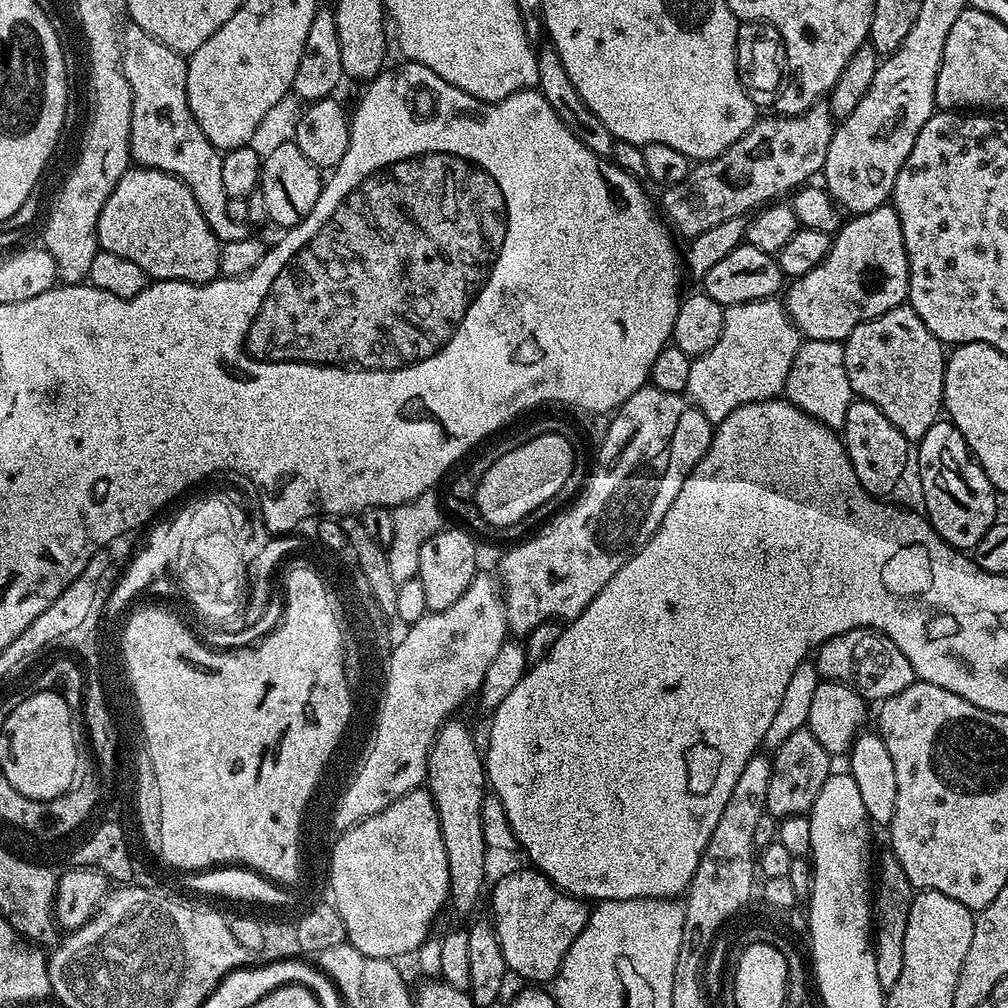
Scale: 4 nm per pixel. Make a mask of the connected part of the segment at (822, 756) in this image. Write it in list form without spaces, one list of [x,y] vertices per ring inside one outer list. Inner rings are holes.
[[[807,727],[799,728],[780,748],[775,749],[771,757],[772,773],[770,774],[770,790],[768,791],[767,811],[777,818],[785,816],[802,816],[810,813],[818,798],[818,790],[822,790],[822,782],[829,776],[830,754],[814,738]]]

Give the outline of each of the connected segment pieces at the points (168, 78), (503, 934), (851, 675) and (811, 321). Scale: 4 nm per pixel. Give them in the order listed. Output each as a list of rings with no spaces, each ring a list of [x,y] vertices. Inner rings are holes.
[[[129,23],[123,29],[122,47],[124,73],[132,87],[132,117],[130,118],[130,138],[128,139],[131,159],[139,167],[157,168],[163,172],[169,172],[172,176],[177,176],[194,194],[194,198],[202,210],[202,218],[206,218],[206,222],[217,240],[228,243],[248,238],[250,236],[249,225],[245,221],[230,218],[230,213],[226,210],[226,202],[229,197],[226,187],[222,186],[223,155],[220,149],[215,148],[206,138],[206,134],[202,134],[194,114],[190,114],[190,102],[186,98],[187,59],[170,46],[158,42],[158,38],[146,34],[146,30],[142,30],[133,23]]]
[[[523,866],[517,872],[504,876],[492,888],[492,917],[490,923],[496,930],[496,937],[502,946],[502,958],[506,958],[509,972],[517,972],[526,982],[555,981],[556,971],[562,966],[562,958],[566,958],[566,950],[582,934],[588,921],[589,905],[579,896],[570,896],[560,891],[555,884],[537,872],[531,866]]]
[[[855,628],[830,638],[816,649],[814,663],[821,681],[833,680],[850,686],[868,702],[889,700],[918,679],[914,666],[910,666],[910,658],[906,658],[890,638],[872,628]]]
[[[883,204],[849,221],[841,223],[821,264],[787,285],[788,297],[782,303],[801,337],[843,342],[854,326],[899,308],[908,299],[908,255],[895,208]]]

